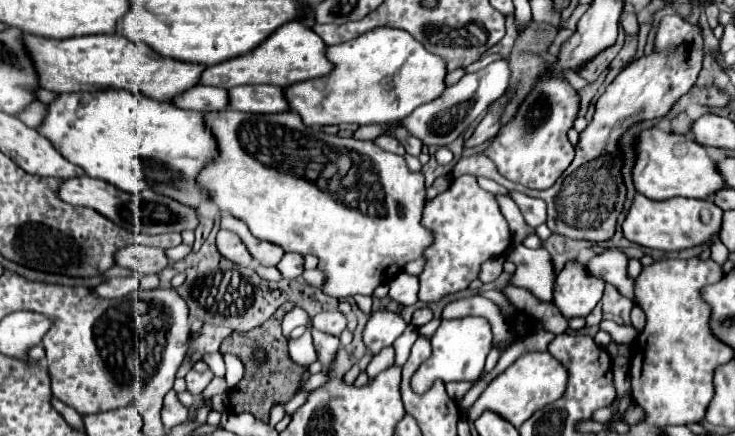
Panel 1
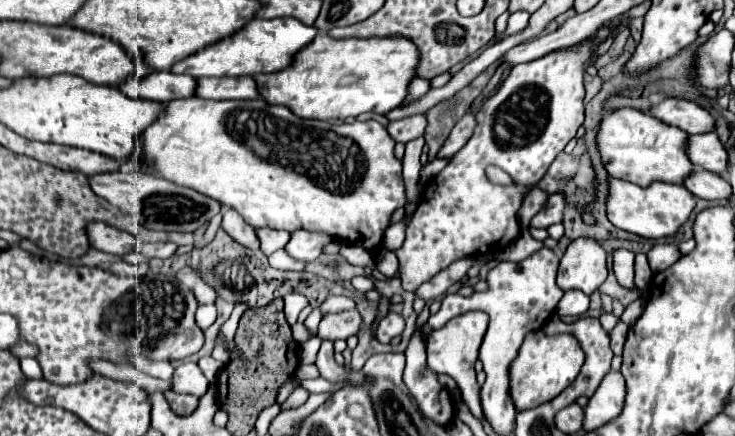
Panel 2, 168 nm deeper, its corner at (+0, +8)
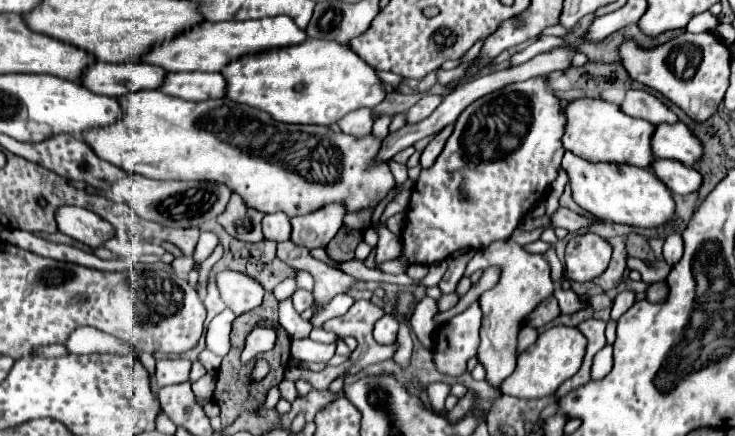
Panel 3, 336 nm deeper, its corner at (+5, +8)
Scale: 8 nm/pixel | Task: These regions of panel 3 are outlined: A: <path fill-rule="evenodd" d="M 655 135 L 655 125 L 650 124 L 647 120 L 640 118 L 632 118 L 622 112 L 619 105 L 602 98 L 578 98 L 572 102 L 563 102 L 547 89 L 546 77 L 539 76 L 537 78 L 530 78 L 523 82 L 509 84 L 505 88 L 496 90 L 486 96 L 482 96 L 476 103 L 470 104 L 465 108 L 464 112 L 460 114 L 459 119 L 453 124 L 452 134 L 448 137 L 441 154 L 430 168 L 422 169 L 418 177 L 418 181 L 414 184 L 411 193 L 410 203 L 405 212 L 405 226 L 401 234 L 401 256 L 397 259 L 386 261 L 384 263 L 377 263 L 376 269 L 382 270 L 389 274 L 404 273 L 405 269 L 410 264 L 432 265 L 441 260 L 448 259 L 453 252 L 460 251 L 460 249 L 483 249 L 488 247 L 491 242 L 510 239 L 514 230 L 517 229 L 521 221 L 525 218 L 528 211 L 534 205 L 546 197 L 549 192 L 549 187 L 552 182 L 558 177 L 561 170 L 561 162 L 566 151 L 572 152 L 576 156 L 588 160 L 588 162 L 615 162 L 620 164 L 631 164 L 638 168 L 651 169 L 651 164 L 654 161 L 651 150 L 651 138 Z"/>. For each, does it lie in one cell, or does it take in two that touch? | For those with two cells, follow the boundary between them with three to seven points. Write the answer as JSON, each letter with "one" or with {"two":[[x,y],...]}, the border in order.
{"A":{"two":[[564,102],[562,105],[564,127],[561,144],[566,150]]}}

